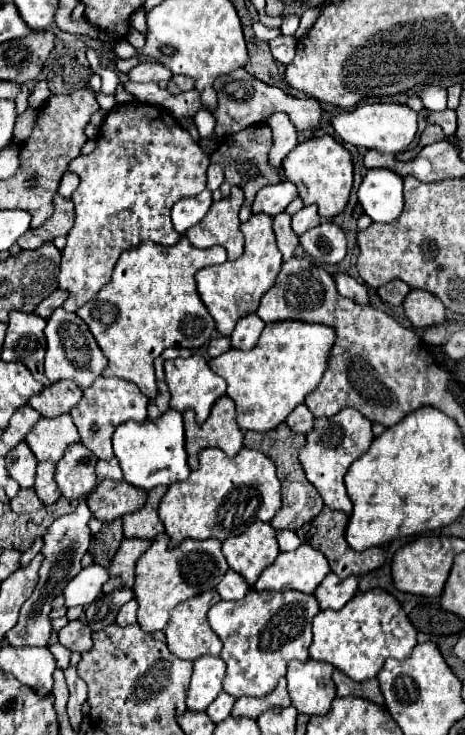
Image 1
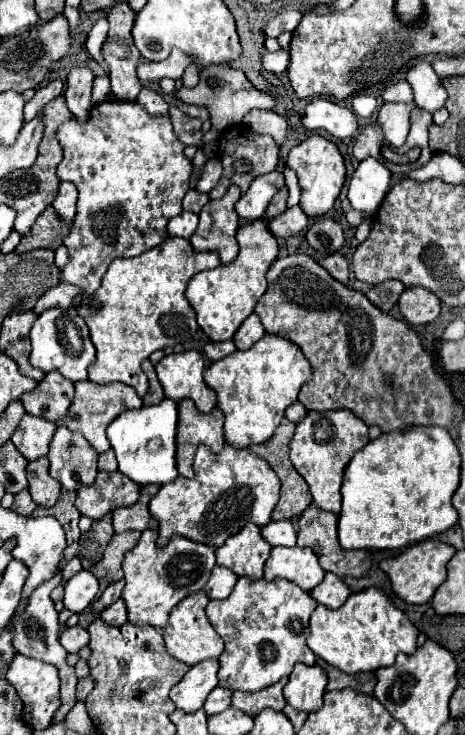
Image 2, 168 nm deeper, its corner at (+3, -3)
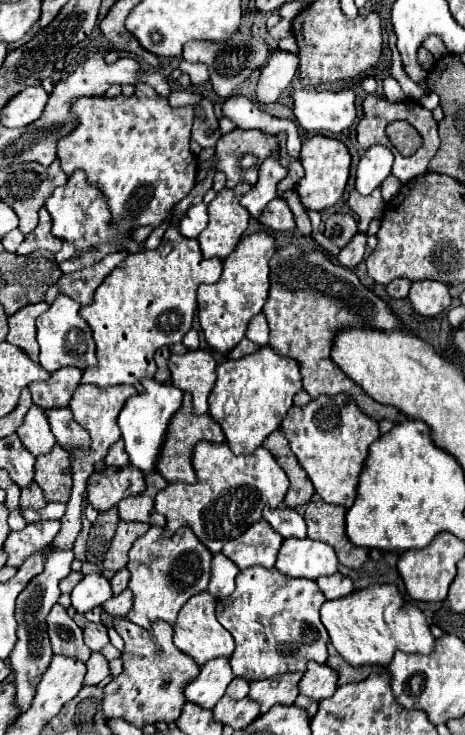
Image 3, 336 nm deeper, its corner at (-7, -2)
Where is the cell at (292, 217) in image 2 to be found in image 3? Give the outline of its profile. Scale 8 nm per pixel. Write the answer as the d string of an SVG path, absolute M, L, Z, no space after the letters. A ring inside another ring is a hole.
M276 197L272 203L268 203L268 207L262 211L258 221L274 231L290 231L296 227L294 213L290 211L288 203L284 203L284 199L280 199L280 197Z

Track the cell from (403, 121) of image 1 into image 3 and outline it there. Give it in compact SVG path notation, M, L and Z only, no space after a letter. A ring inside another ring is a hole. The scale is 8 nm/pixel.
M294 89L294 115L306 131L342 133L358 123L356 91L310 91Z

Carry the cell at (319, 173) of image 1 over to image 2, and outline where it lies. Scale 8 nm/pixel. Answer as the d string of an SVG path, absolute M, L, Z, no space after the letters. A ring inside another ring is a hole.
M312 134L310 138L306 138L304 142L300 142L298 146L294 146L290 150L286 164L290 168L294 168L298 174L298 184L302 188L300 206L302 206L304 214L310 218L316 218L316 216L324 216L328 210L332 210L334 200L338 198L344 178L346 178L344 158L342 158L338 146L318 134Z

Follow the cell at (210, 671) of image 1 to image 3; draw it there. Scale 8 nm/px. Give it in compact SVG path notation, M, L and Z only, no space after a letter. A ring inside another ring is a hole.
M216 657L200 667L200 675L188 683L184 689L186 701L200 705L202 709L212 709L216 701L224 695L224 689L234 679L230 663L226 657Z

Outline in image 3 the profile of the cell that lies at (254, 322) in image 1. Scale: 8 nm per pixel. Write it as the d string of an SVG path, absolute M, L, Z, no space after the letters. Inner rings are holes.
M258 313L250 323L248 323L248 331L246 331L246 339L256 343L256 345L268 345L270 341L270 327L266 323L264 313Z

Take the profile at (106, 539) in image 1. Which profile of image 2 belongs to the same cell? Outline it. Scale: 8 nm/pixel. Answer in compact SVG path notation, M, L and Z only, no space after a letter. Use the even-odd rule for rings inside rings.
M106 514L104 518L92 522L92 528L88 532L82 532L78 556L82 560L84 570L90 570L102 558L104 548L108 546L108 542L110 542L112 536L114 536L112 514Z

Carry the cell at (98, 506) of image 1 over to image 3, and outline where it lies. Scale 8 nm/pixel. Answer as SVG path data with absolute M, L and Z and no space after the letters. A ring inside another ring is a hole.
M102 467L100 471L94 471L88 479L86 499L88 503L98 511L104 513L112 507L116 507L126 497L142 495L146 489L146 475L142 471L136 471L136 467Z

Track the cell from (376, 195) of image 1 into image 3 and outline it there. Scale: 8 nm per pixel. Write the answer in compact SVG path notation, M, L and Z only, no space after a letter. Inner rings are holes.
M370 147L356 169L356 191L360 195L370 195L392 173L392 163L394 155L388 147Z

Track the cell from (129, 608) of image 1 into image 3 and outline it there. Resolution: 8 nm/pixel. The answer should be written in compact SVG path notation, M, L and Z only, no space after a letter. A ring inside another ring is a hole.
M126 589L126 591L122 591L120 595L110 597L102 607L104 607L106 613L110 613L110 615L114 615L114 617L126 617L128 611L132 609L132 591Z

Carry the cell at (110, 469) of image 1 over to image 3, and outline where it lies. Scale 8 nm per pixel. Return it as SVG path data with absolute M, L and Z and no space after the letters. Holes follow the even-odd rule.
M122 439L116 445L110 447L104 463L110 465L110 467L124 467L124 465L128 465L128 453L124 451L124 441Z

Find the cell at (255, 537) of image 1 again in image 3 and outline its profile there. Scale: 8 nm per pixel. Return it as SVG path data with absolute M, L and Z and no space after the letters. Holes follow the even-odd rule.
M260 519L246 533L242 533L236 539L230 539L224 545L222 553L240 569L248 569L254 565L272 569L282 541L284 539L276 535L276 531L272 531L272 527L268 527L264 519Z

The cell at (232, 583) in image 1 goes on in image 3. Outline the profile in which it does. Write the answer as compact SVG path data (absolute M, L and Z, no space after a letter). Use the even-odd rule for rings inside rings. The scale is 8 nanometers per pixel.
M216 553L212 559L212 579L208 585L208 593L214 599L226 599L234 591L234 579L238 575L238 567L222 553Z

